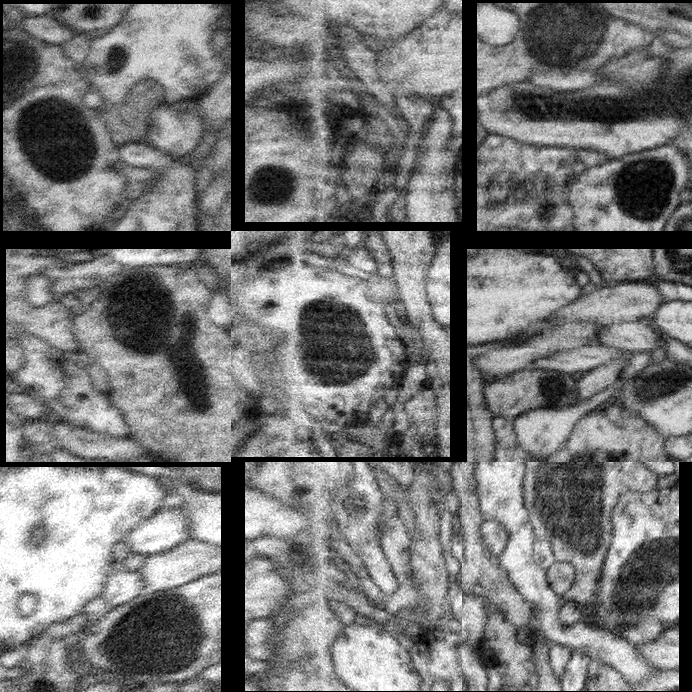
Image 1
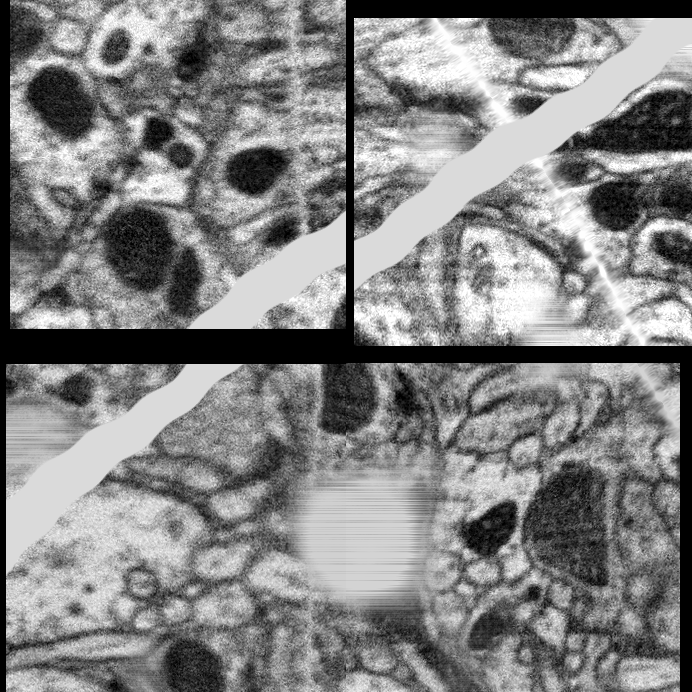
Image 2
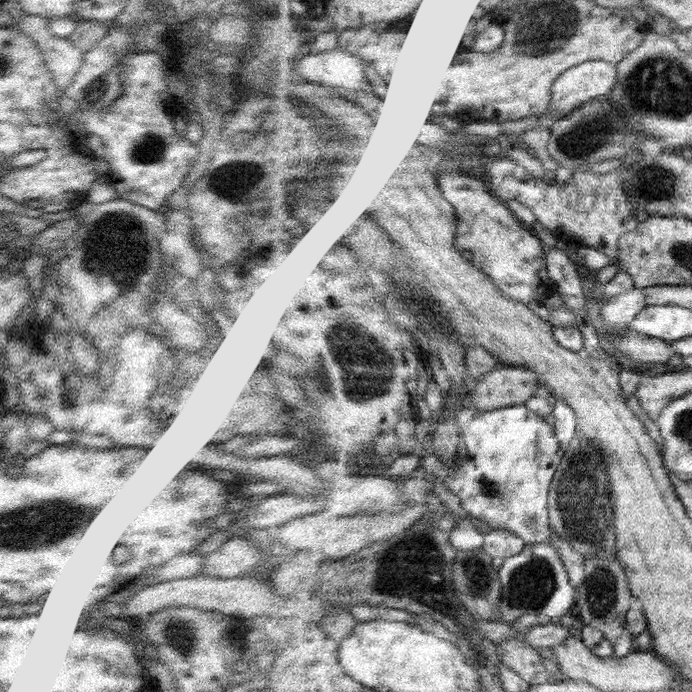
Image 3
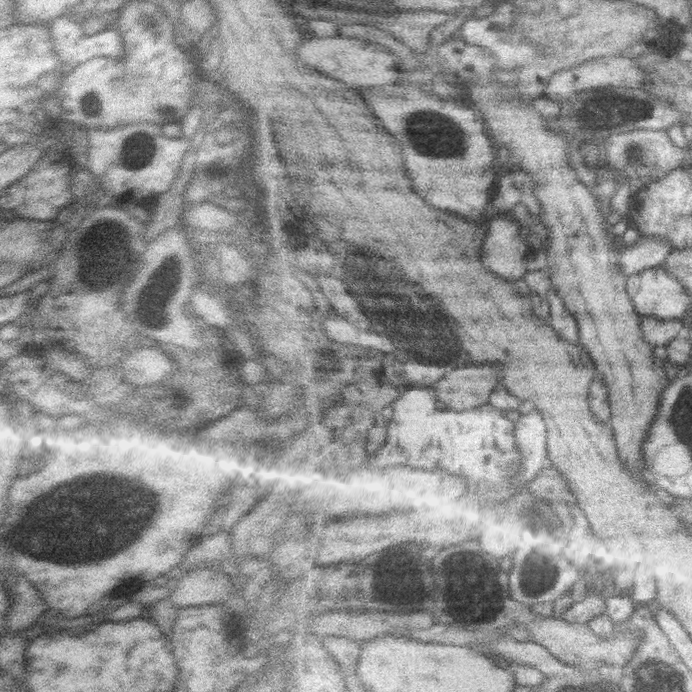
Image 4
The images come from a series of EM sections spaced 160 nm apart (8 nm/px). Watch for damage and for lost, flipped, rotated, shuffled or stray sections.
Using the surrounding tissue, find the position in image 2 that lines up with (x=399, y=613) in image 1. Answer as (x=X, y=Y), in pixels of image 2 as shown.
(x=373, y=644)

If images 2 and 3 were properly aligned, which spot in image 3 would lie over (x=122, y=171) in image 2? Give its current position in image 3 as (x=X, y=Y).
(x=105, y=183)

